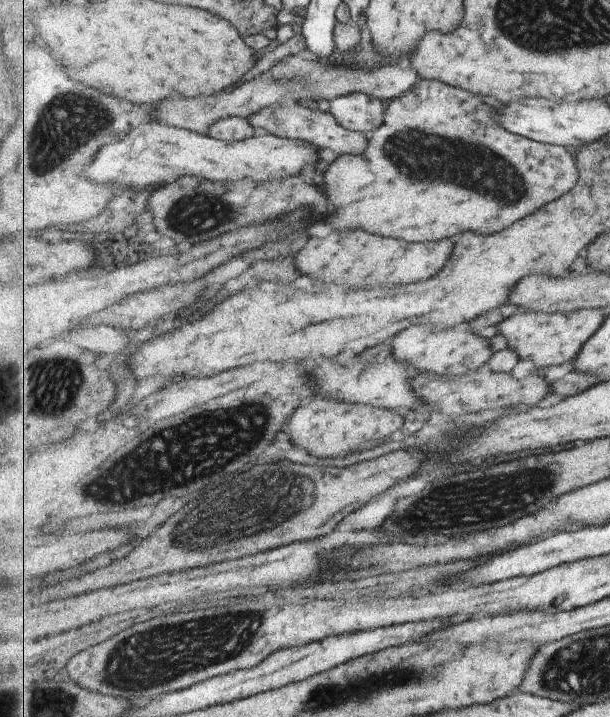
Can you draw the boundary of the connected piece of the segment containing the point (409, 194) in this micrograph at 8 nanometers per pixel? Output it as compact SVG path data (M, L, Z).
M419 80L413 90L387 103L384 124L372 133L369 149L363 155L341 155L325 170L321 188L330 199L328 212L324 213L331 214L327 224L341 230L363 228L409 242L453 238L463 230L493 234L537 212L543 208L543 202L547 204L561 198L577 184L580 174L567 148L511 134L493 124L494 114L489 104L470 91L440 81Z

